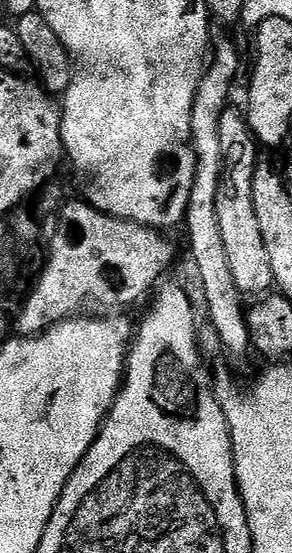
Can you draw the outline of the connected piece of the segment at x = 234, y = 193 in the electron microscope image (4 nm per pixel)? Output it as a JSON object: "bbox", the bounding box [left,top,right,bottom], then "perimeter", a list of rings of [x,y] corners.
{"bbox":[218,109,276,297],"perimeter":[[[234,109],[222,113],[218,130],[224,154],[224,171],[218,185],[218,225],[226,248],[226,258],[234,276],[234,285],[238,285],[241,296],[263,297],[273,290],[276,278],[274,269],[270,269],[270,256],[266,253],[266,241],[262,241],[258,216],[254,213],[254,173],[258,162],[258,143],[248,126],[247,118]]]}

